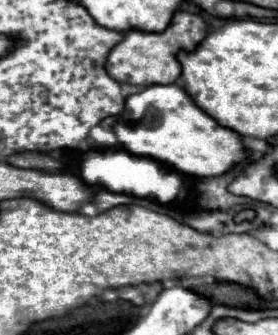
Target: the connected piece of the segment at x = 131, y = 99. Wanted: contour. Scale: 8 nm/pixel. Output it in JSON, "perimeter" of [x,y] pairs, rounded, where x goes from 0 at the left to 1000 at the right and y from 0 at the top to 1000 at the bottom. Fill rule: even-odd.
{"perimeter":[[[543,251],[493,281],[464,281],[450,293],[450,328],[414,352],[406,400],[421,406],[421,424],[457,454],[514,472],[550,472],[622,501],[629,513],[687,531],[795,525],[831,501],[831,490],[853,490],[881,472],[881,442],[860,418],[860,400],[838,400],[838,388],[809,388],[802,376],[781,376],[766,352],[752,352],[730,328],[709,328],[680,281],[665,281],[665,269],[651,269],[644,251]]]}

